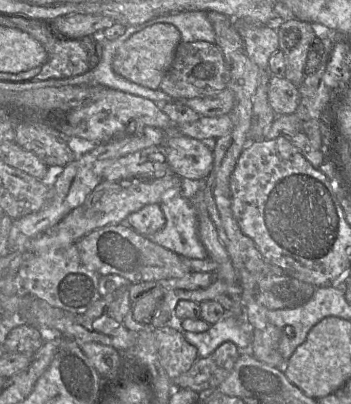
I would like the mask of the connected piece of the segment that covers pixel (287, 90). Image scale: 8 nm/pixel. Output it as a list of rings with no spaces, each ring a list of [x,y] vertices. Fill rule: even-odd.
[[[271,75],[267,98],[275,115],[293,114],[299,105],[299,88],[285,77]]]

